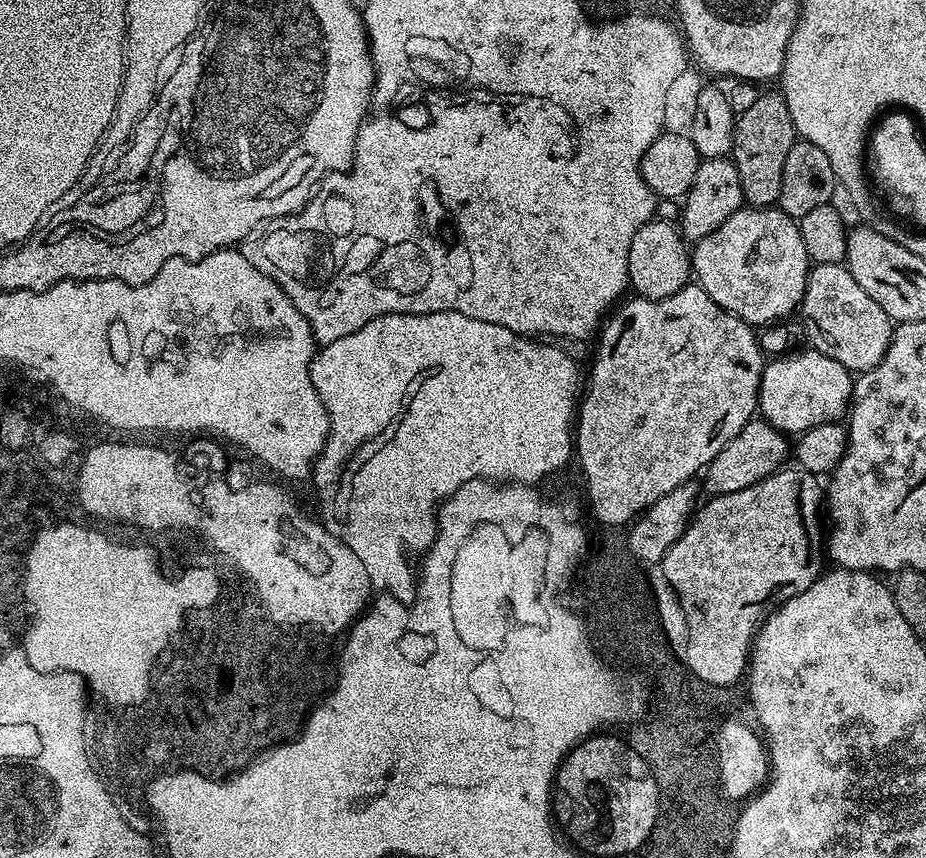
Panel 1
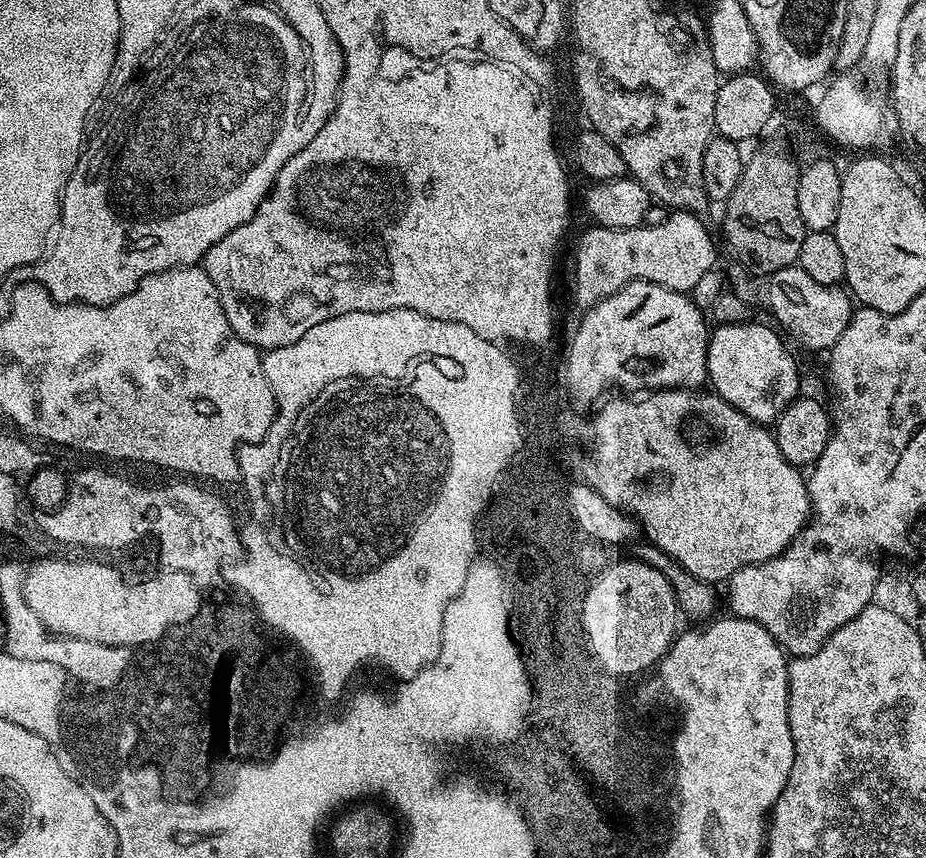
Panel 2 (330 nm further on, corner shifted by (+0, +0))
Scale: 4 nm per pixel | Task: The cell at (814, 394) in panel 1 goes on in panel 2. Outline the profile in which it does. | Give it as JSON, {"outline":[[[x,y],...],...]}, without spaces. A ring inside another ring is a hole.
{"outline":[[[752,323],[722,324],[711,329],[708,337],[708,380],[716,395],[730,402],[730,406],[756,423],[768,426],[791,400],[797,399],[801,391],[800,372],[796,369],[795,358],[780,341],[781,333],[775,327]]]}

